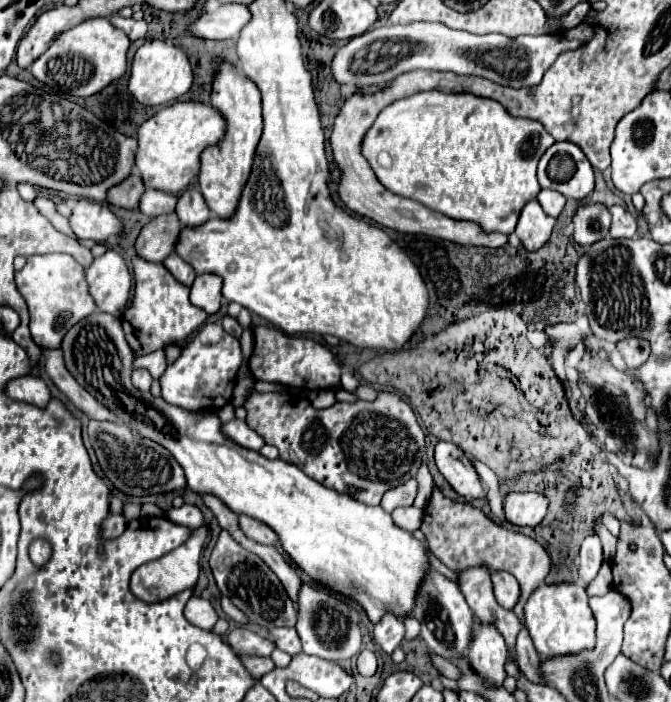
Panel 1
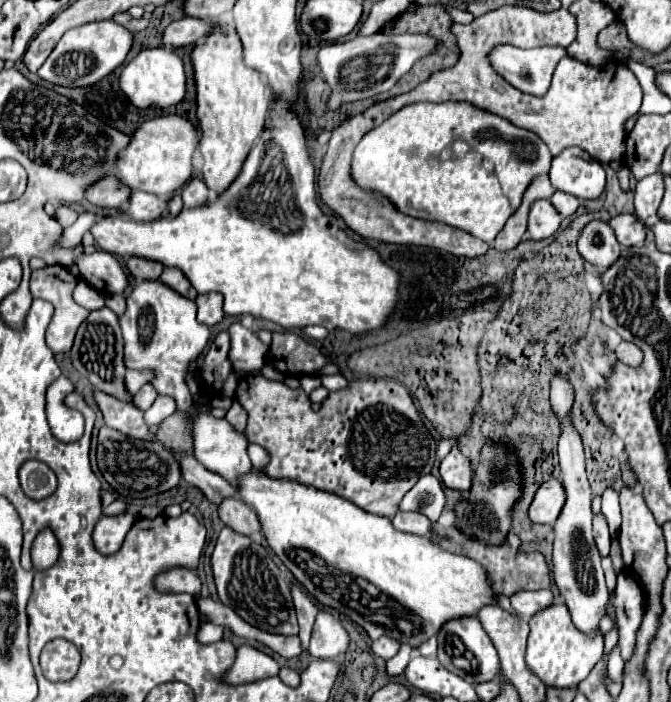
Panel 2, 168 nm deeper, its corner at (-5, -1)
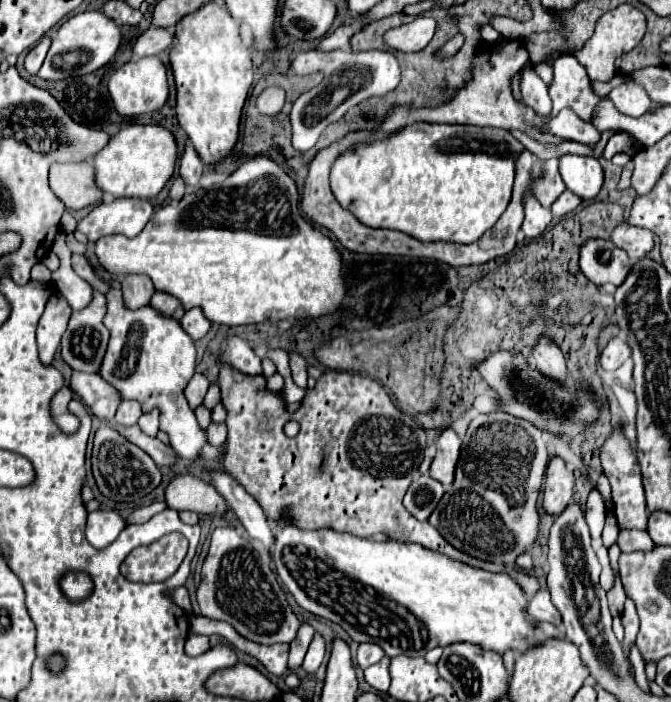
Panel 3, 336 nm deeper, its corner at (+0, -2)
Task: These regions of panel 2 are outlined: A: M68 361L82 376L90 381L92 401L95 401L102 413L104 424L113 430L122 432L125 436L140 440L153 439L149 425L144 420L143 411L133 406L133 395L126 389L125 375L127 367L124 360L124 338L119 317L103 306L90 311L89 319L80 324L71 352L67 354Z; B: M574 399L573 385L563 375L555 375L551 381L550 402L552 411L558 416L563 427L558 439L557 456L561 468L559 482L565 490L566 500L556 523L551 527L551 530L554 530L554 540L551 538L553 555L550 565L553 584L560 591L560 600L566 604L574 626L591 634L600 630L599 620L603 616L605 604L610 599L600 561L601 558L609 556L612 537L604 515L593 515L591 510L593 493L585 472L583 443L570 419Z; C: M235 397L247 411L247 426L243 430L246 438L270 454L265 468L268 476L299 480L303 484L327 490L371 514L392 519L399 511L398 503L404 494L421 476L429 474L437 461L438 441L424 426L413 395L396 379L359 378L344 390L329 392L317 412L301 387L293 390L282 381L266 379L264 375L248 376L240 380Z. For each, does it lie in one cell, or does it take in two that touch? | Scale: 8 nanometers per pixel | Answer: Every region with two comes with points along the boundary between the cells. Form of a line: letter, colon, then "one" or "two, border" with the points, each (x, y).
A: two, border (92, 389), (100, 389), (132, 405)
B: two, border (593, 515), (592, 537), (598, 554), (601, 557)
C: one

